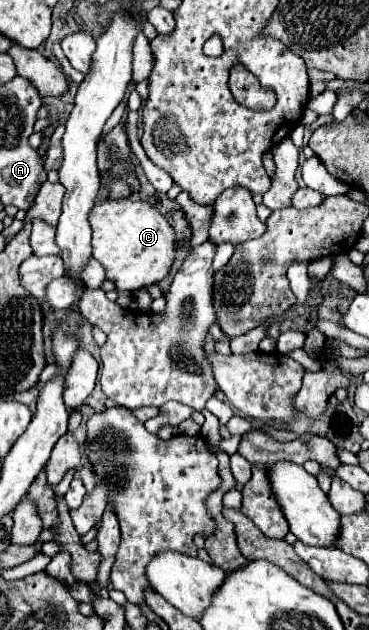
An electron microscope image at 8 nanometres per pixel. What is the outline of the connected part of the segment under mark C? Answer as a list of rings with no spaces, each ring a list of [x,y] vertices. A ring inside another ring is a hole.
[[[104,200],[90,212],[92,226],[92,256],[104,266],[108,280],[122,292],[162,282],[176,258],[176,232],[154,206],[144,200]]]

